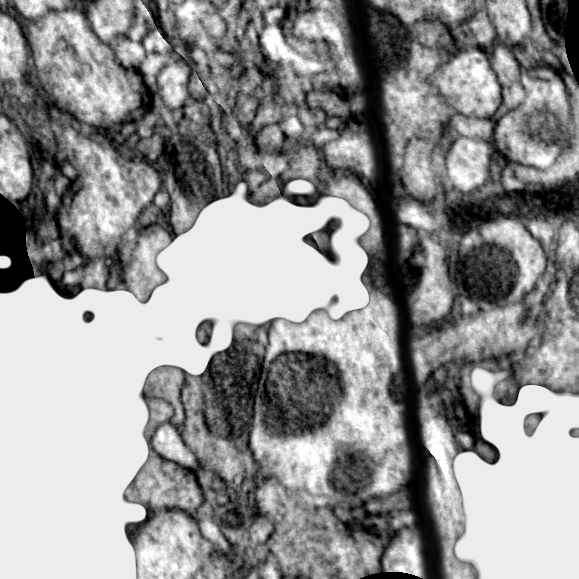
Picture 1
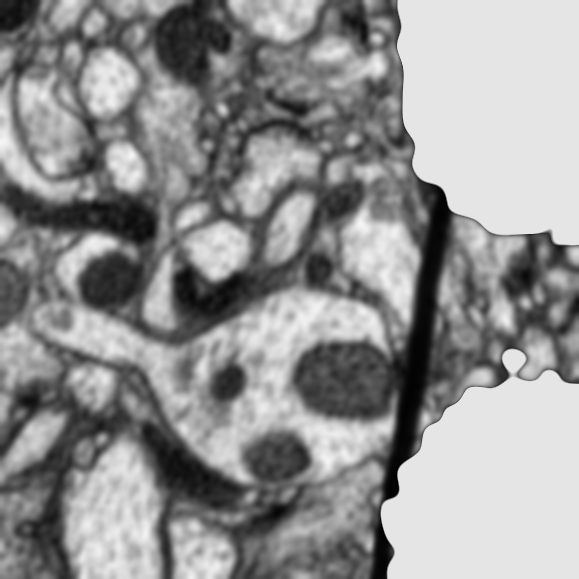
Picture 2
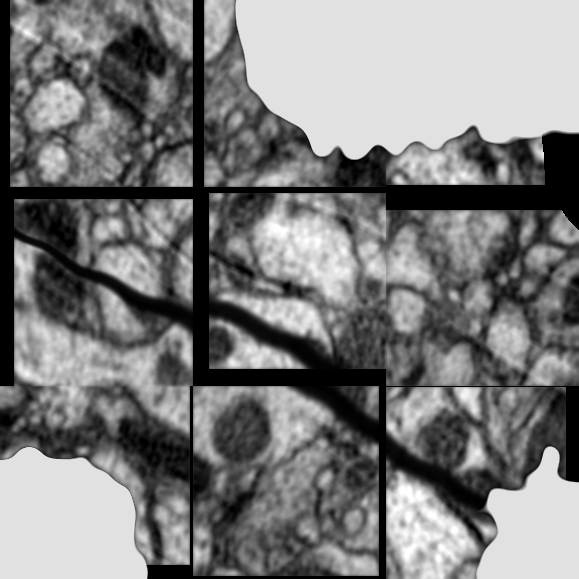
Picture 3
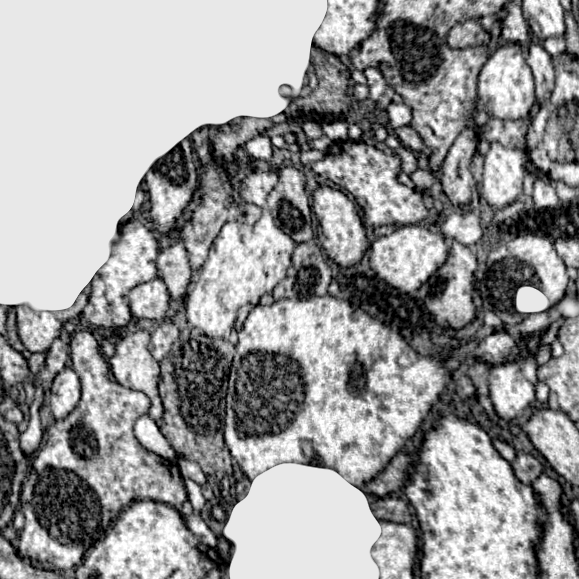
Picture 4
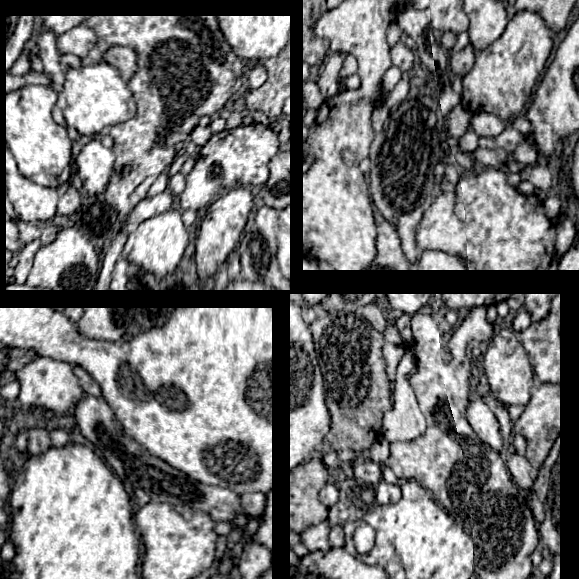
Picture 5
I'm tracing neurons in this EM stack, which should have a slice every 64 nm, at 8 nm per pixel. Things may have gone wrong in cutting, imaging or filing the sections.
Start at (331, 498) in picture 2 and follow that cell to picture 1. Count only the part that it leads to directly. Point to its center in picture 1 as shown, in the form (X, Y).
(308, 543)

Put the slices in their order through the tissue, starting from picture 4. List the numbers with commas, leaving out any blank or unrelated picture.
4, 1, 2, 3, 5

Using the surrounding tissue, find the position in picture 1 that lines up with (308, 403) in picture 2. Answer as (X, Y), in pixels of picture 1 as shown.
(328, 413)

